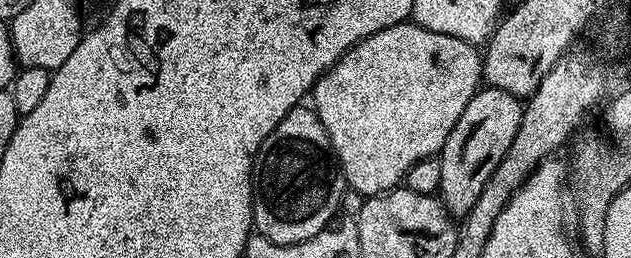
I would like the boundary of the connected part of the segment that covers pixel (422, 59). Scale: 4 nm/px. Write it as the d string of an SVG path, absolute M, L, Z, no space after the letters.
M405 22L384 28L381 32L375 32L373 36L367 36L366 39L354 45L329 72L325 72L316 81L316 87L310 93L310 100L313 100L311 103L314 105L316 116L322 122L322 126L332 143L332 149L335 150L335 154L339 158L347 187L358 190L365 198L383 195L392 191L403 181L410 166L420 160L435 157L446 142L447 135L454 128L454 124L462 116L470 98L474 98L474 94L481 87L483 75L484 61L481 49L477 45L462 42L462 38L450 38L450 34L438 34L434 30L426 30L421 24L415 22Z

